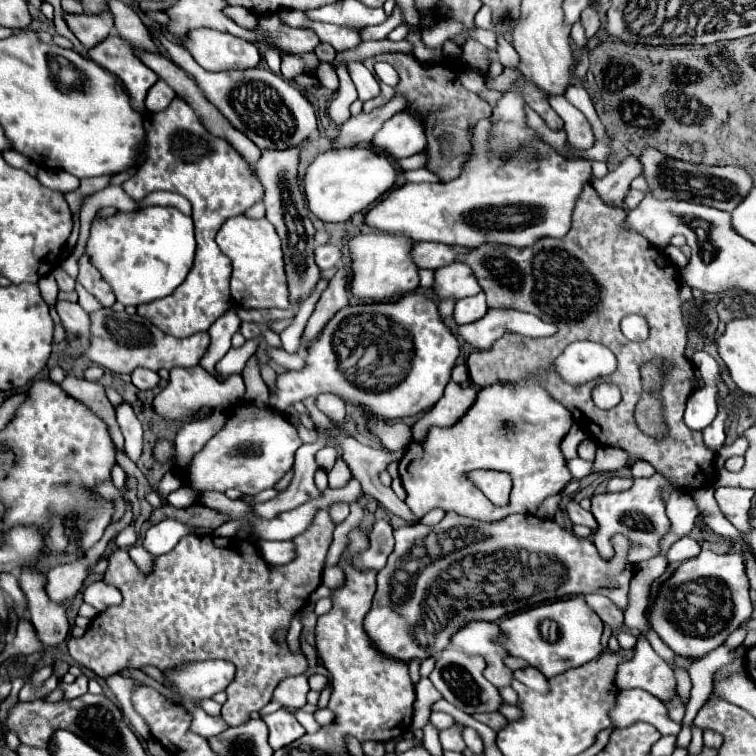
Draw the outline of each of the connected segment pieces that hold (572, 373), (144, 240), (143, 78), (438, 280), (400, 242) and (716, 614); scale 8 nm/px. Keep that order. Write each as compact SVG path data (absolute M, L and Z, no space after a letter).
M572 342L556 360L556 372L565 382L577 382L577 386L614 370L614 354L598 342Z
M148 206L114 216L96 216L90 224L86 254L124 306L160 300L180 286L194 262L194 222L172 206Z
M110 34L94 48L88 48L88 58L116 74L124 82L132 106L140 112L146 112L144 98L148 90L158 82L158 76L144 62L140 62L132 46L122 36Z
M454 262L450 266L434 270L432 290L440 300L460 300L478 294L480 284L466 264Z
M356 234L348 240L352 282L350 292L364 302L390 302L418 288L418 268L408 258L410 240L400 234Z
M744 542L740 550L718 556L710 550L702 550L696 558L680 564L670 580L658 592L656 604L650 610L652 628L658 636L680 656L702 658L712 648L720 646L730 632L740 628L752 614L746 576L746 558L750 544Z

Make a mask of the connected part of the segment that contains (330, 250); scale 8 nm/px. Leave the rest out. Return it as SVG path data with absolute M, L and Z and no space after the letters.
M324 244L320 248L314 250L314 256L316 256L316 264L320 270L328 270L332 266L336 266L336 262L340 260L340 250L336 246L330 246L330 244Z

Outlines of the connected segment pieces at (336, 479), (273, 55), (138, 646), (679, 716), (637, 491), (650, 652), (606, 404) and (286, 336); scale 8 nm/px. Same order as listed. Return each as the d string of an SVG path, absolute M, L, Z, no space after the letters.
M340 456L334 464L334 468L328 472L328 482L330 482L330 488L340 488L344 484L348 484L348 480L352 478L350 474L350 468L348 464L344 464L344 458Z
M268 48L266 50L266 54L264 54L264 58L266 58L266 62L268 62L268 66L274 74L280 75L280 65L281 65L281 55L280 50L276 50L276 48Z
M316 512L312 528L306 528L306 532L292 538L292 544L296 548L296 560L284 566L268 564L260 556L258 548L248 540L242 540L240 552L240 540L236 538L212 538L190 534L184 536L172 552L156 558L150 576L142 576L130 560L128 552L116 550L108 560L110 564L104 574L104 580L120 588L124 600L120 606L108 608L104 610L104 614L98 614L92 620L90 628L84 632L84 636L70 638L68 652L80 666L90 668L102 678L116 674L122 668L140 668L144 664L152 664L160 670L166 670L190 660L228 660L236 664L236 676L234 682L226 688L228 700L221 708L221 716L228 726L244 724L250 718L250 712L258 712L270 702L272 692L282 678L298 676L308 670L308 658L304 650L300 648L292 652L286 642L276 640L276 632L288 632L292 618L300 612L302 604L308 602L308 596L320 586L322 566L328 546L332 542L332 532L334 524L328 512Z
M676 693L675 699L670 700L670 702L666 703L665 706L668 710L668 716L670 719L676 723L681 723L684 718L686 708L679 695Z
M656 472L650 478L634 478L632 488L628 488L624 492L604 492L604 494L592 496L592 514L598 522L598 528L592 534L592 542L598 548L602 558L612 558L614 556L610 536L616 534L616 532L628 536L632 542L638 544L628 554L630 562L640 564L644 560L650 560L650 558L658 556L658 552L660 552L658 542L670 528L670 522L668 522L666 512L664 512L666 504L664 504L664 496L662 496L662 490L668 488L668 486L672 486L670 480L664 474Z
M638 636L638 654L632 660L618 664L614 674L614 684L624 688L642 688L660 700L674 694L676 688L672 666L660 658L644 636Z
M598 384L592 390L592 400L598 408L612 408L621 401L620 388L616 388L616 384Z
M322 278L322 280L316 284L312 296L310 296L308 300L304 300L304 304L300 304L300 310L296 312L292 324L290 324L284 332L280 332L282 348L284 348L286 352L290 352L290 354L296 354L296 352L298 352L298 346L296 346L296 344L300 342L300 332L304 330L304 326L306 326L306 322L308 322L312 310L314 310L314 304L316 304L318 296L324 292L326 286L328 286L328 278Z

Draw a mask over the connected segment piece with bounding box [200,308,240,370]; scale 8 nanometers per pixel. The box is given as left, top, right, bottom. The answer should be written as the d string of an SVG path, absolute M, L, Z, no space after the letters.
M228 308L208 330L212 344L206 352L206 356L200 360L200 366L204 366L206 370L212 370L216 366L216 362L230 350L230 340L234 336L234 332L240 328L240 318L236 316L234 308Z

